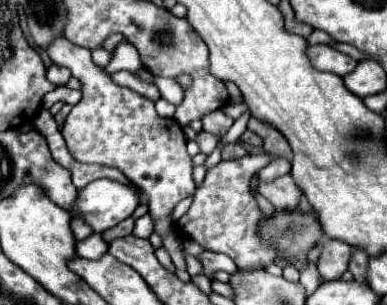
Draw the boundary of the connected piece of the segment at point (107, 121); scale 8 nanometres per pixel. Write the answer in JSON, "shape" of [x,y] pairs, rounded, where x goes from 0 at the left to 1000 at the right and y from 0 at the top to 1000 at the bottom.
{"shape":[[[152,121],[121,154],[137,207],[173,220],[189,252],[209,266],[209,331],[183,357],[158,423],[178,502],[209,534],[245,534],[307,554],[349,613],[359,613],[385,646],[385,698],[401,718],[401,757],[421,784],[421,810],[447,849],[457,882],[483,882],[473,790],[442,751],[447,679],[504,633],[499,534],[478,489],[478,443],[452,390],[421,390],[406,377],[395,331],[380,318],[307,285],[287,252],[235,200],[235,167],[189,148],[168,121]]]}

